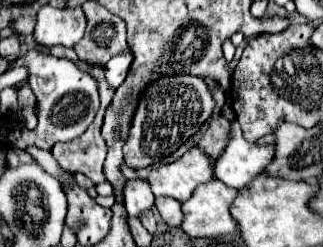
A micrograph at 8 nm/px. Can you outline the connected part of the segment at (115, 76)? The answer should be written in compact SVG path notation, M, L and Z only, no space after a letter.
M130 49L126 53L120 53L118 57L112 57L106 63L106 79L112 87L122 85L122 81L126 79L126 73L130 69L130 61L134 61L134 53L130 53Z

